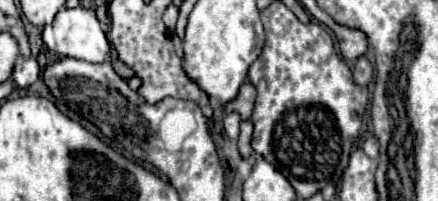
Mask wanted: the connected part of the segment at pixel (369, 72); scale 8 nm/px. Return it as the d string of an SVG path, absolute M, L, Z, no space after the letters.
M360 57L360 59L356 61L356 69L354 69L354 81L356 81L358 85L368 85L368 83L372 81L372 75L374 75L372 65L368 63L368 59L366 59L366 57Z

